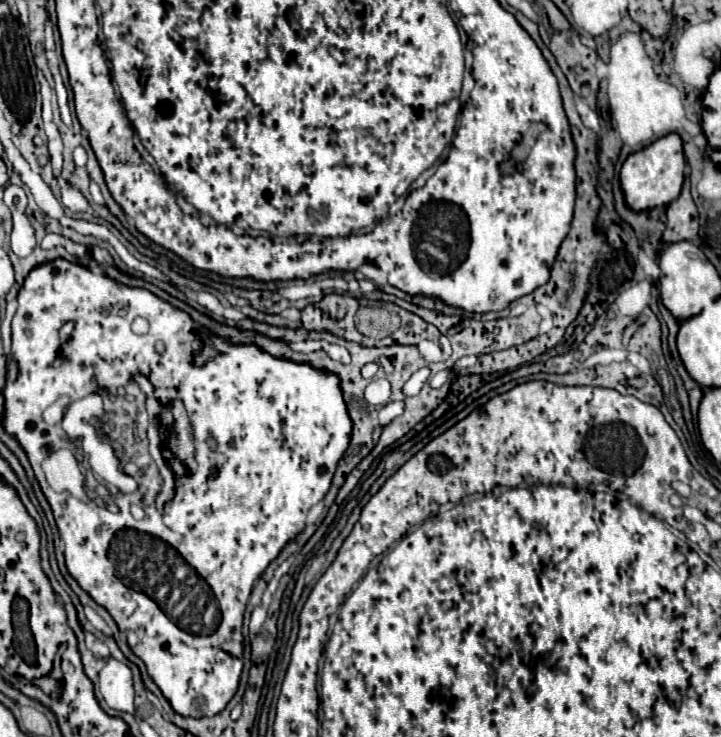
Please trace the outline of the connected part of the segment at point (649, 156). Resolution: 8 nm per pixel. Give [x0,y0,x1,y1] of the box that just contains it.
[620,132,686,210]

